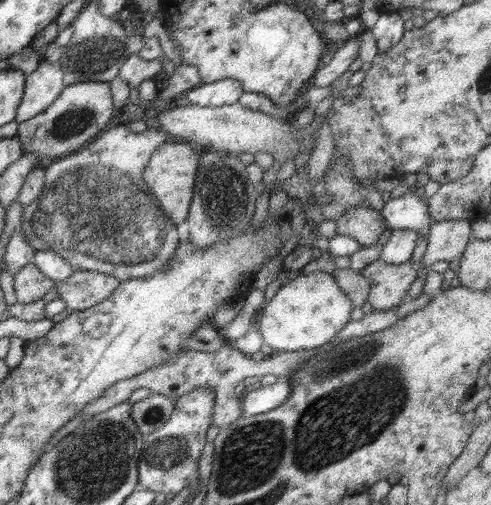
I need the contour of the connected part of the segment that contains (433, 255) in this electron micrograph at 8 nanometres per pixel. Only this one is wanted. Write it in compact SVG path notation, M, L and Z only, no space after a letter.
M468 220L435 221L425 238L426 250L420 259L420 268L416 270L416 277L407 290L410 299L415 299L422 293L427 266L440 261L454 261L460 259L472 238L471 223Z

